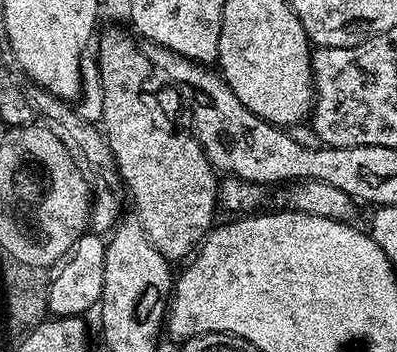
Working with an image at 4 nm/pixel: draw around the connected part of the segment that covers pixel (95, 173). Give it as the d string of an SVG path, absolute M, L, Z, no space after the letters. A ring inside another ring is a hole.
M27 85L22 88L25 101L31 106L39 118L49 127L49 133L69 149L69 157L81 169L81 177L91 186L91 222L90 230L95 233L110 233L124 218L123 199L125 203L125 188L123 179L119 176L119 167L107 143L107 137L98 126L95 127L83 115L74 111L72 104L65 99L58 99L46 91L44 87Z

